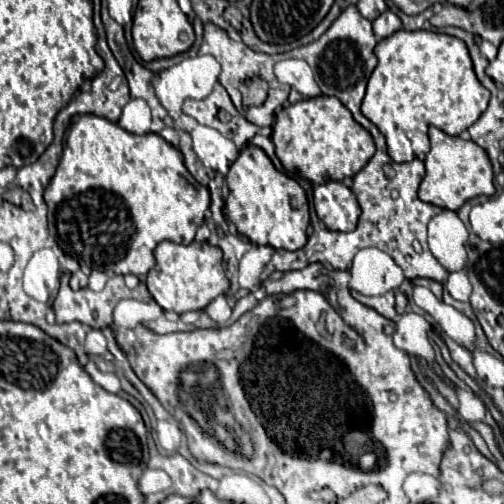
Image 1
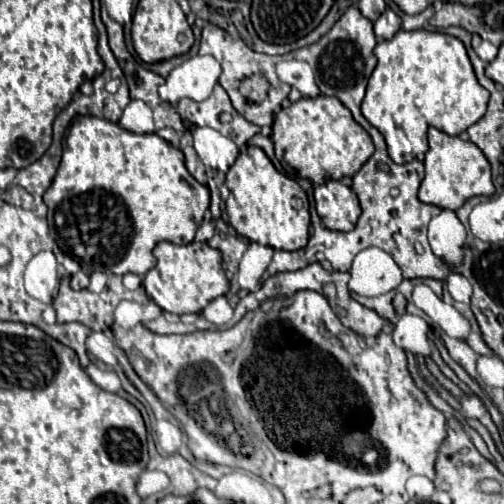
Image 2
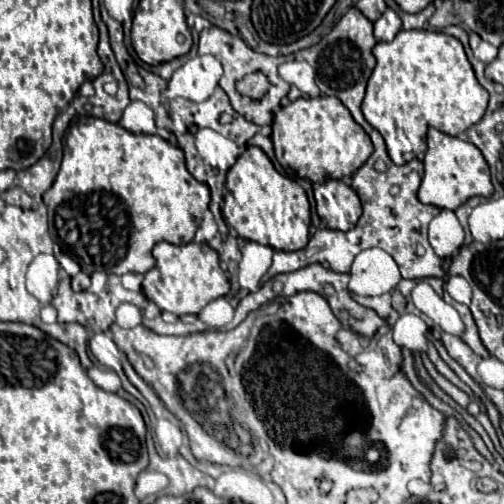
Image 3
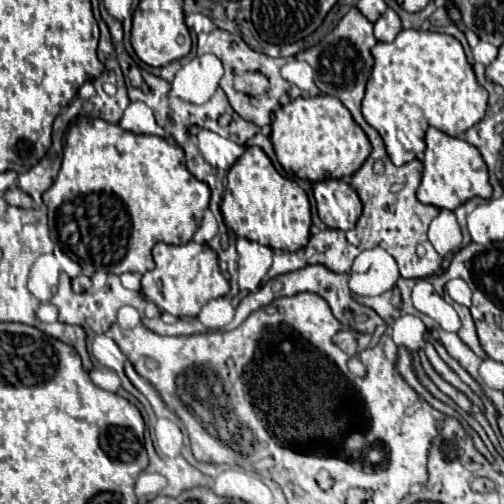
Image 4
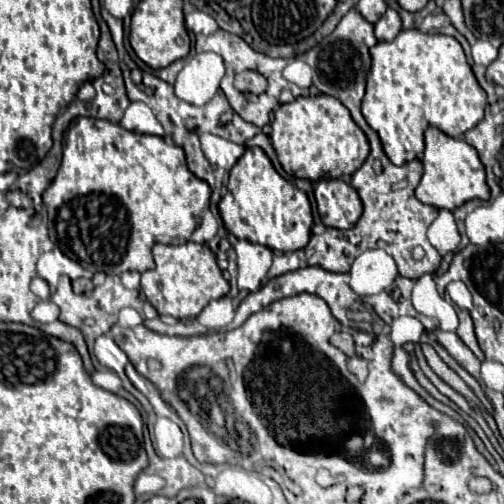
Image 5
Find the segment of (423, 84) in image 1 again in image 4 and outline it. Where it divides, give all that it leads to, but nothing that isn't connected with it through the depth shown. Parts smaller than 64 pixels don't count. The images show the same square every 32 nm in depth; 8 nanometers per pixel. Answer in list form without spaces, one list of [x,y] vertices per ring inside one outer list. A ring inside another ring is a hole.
[[[402,30],[394,42],[378,42],[372,48],[374,66],[366,84],[362,114],[366,122],[382,136],[386,152],[396,166],[402,166],[414,158],[420,158],[426,144],[424,132],[428,126],[442,130],[448,136],[460,136],[484,118],[488,92],[478,84],[472,66],[466,60],[462,44],[448,34]]]

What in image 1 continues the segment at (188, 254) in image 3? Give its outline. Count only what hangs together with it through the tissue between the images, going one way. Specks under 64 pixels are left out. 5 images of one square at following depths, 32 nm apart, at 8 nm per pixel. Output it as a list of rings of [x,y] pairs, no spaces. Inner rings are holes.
[[[160,242],[154,250],[156,266],[146,276],[146,286],[160,308],[176,314],[204,310],[216,296],[228,292],[228,278],[222,268],[222,250],[206,242],[192,242],[188,246],[174,242]]]

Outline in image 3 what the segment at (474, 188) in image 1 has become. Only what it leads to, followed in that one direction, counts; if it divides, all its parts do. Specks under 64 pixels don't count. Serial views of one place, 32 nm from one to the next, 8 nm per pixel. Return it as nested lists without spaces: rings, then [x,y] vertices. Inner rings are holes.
[[[428,128],[428,150],[424,158],[424,178],[418,190],[418,200],[422,204],[432,204],[438,208],[456,210],[472,196],[492,196],[494,188],[490,182],[490,170],[482,152],[460,138],[448,136],[436,128]]]

